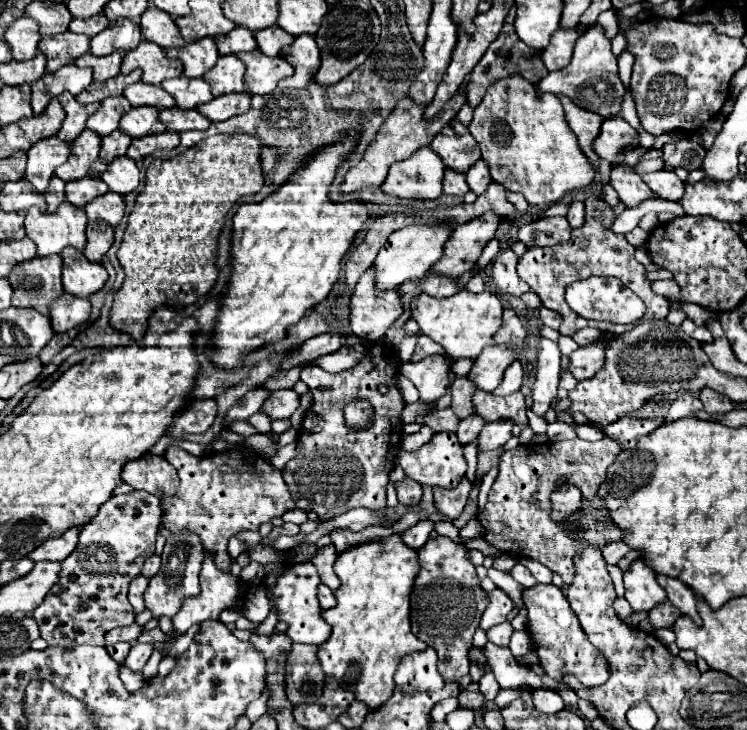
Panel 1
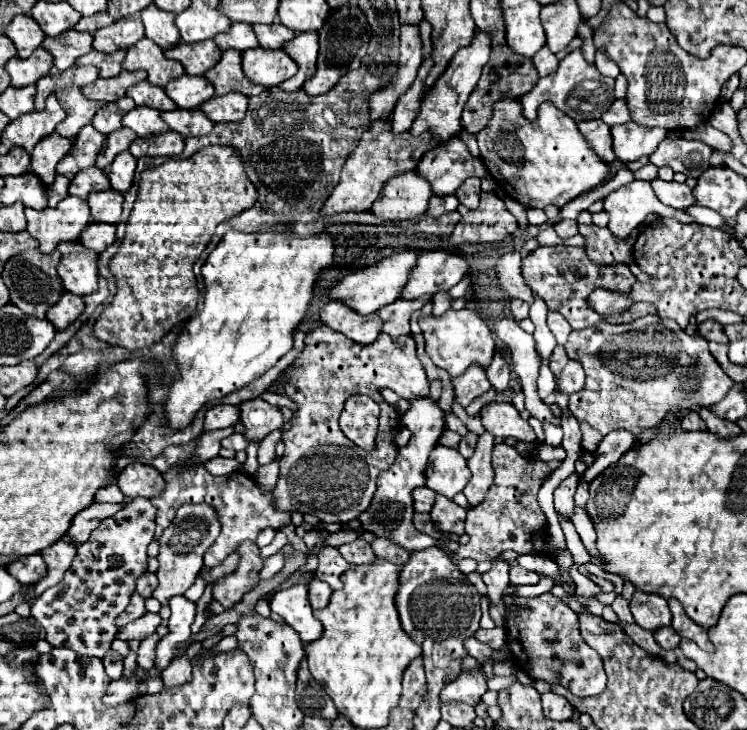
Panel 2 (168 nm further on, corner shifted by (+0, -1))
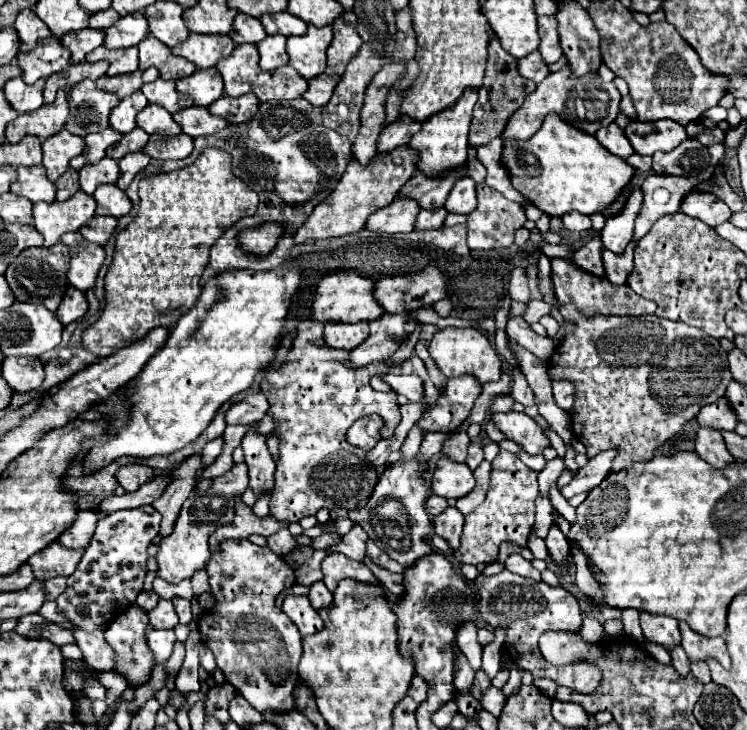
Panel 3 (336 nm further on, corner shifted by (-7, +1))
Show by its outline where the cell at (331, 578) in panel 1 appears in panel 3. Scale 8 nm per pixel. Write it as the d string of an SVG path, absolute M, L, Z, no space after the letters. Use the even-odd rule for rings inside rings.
M329 553L329 555L323 559L321 567L323 567L323 575L325 575L323 583L325 583L331 591L335 591L337 583L339 583L341 579L345 579L345 577L357 579L357 581L363 581L363 583L375 583L375 585L379 583L379 581L375 579L375 575L373 575L363 563L353 561L353 559L349 559L349 557L345 557L343 553Z

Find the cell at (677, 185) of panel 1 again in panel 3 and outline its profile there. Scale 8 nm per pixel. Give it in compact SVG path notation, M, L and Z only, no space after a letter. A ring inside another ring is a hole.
M689 191L683 197L681 211L691 217L701 219L709 227L715 227L731 217L731 211L725 205L725 201L721 201L713 193L697 193L697 191Z

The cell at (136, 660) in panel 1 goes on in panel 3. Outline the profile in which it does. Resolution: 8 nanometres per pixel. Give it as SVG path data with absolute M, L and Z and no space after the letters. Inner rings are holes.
M169 629L169 631L149 631L147 635L147 645L153 653L153 659L155 663L165 663L171 653L173 653L173 645L175 645L175 633Z

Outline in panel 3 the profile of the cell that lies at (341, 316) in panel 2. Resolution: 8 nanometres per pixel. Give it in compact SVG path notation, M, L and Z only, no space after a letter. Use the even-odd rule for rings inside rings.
M329 321L325 325L325 339L329 347L337 349L355 349L359 343L363 343L369 335L369 323L359 321L359 323L335 323Z

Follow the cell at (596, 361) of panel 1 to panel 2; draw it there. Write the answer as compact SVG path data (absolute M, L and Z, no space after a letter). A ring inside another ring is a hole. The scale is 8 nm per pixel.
M568 361L568 365L562 369L556 387L560 393L564 395L572 395L578 393L580 389L584 389L584 369L578 361Z

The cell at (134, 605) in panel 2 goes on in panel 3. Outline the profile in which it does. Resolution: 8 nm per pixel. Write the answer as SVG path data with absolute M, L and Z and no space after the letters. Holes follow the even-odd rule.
M131 605L125 609L105 631L107 643L115 647L117 665L115 671L125 673L133 683L145 683L153 669L151 651L145 639L147 629L147 611Z

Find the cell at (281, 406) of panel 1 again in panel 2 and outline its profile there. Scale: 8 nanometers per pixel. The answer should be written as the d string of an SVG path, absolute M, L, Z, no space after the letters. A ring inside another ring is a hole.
M252 399L240 405L242 409L242 425L244 425L244 437L246 441L260 443L268 433L282 427L282 413L278 407L268 405L266 401Z

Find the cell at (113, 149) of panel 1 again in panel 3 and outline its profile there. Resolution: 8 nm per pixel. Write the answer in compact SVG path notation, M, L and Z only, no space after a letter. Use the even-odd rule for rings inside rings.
M135 127L133 131L125 133L125 135L123 135L123 139L121 139L119 143L115 143L115 147L109 147L109 149L105 151L105 155L107 155L107 157L111 157L111 159L115 159L115 161L119 161L119 159L121 159L121 157L125 157L127 153L141 151L141 149L145 147L147 139L149 139L149 135L147 135L143 129Z

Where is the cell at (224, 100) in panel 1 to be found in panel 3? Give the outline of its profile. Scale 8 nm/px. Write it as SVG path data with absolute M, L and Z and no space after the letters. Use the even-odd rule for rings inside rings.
M241 95L237 99L221 97L209 105L209 111L227 119L229 123L245 123L253 119L257 107L259 107L259 99L255 95Z

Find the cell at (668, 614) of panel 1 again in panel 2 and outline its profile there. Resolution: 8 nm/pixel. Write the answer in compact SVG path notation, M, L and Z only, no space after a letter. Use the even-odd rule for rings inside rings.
M670 627L658 629L658 631L654 633L654 637L656 637L658 645L660 645L662 649L666 649L666 651L672 651L672 649L676 649L676 647L680 645L680 635L676 635L676 631L670 629Z

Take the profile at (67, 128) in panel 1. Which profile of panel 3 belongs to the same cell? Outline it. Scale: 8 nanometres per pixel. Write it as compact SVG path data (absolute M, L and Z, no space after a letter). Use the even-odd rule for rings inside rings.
M85 79L69 91L69 119L65 129L73 135L87 137L89 133L109 127L109 113L119 103L115 95L99 91L91 79Z

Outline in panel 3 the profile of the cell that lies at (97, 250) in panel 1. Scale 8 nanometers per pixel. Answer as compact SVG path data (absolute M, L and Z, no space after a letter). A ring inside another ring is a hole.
M95 215L95 219L91 219L91 223L87 223L87 227L81 227L81 235L97 245L107 245L111 235L117 229L117 219L111 217L101 217Z

